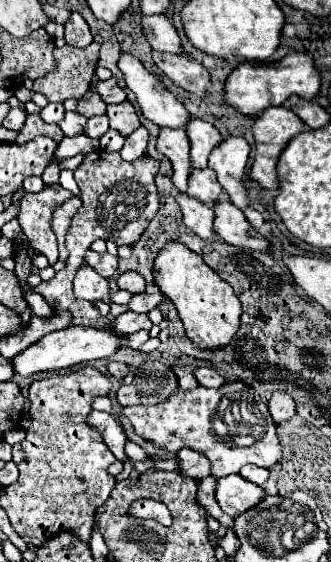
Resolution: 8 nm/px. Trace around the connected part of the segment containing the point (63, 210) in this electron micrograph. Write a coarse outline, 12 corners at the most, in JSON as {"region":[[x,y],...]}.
{"region":[[67,199],[53,211],[51,229],[57,235],[59,259],[65,261],[65,233],[81,199]]}

